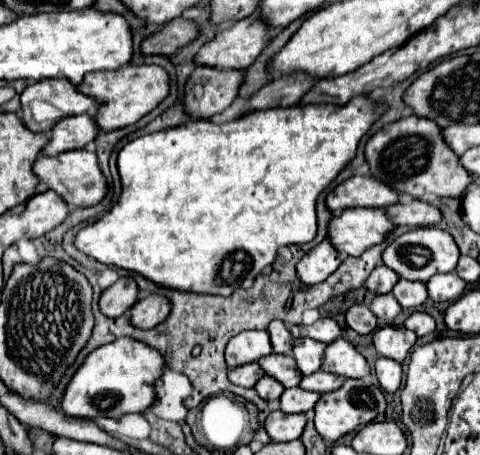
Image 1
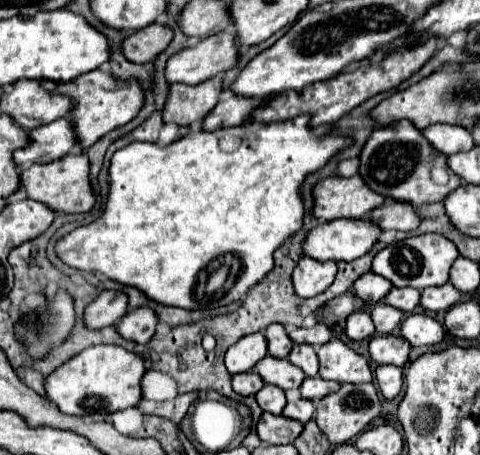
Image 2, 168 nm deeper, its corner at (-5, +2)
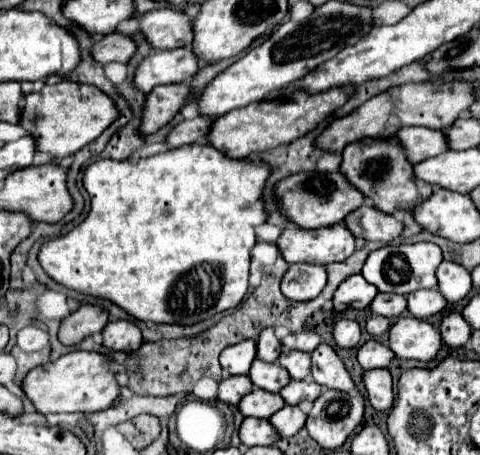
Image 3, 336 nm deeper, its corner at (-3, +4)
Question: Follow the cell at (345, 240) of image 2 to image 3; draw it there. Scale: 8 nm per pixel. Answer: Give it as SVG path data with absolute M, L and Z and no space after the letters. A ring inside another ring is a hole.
M343 224L317 230L287 226L275 244L287 264L305 262L327 266L331 262L343 262L355 252L355 236Z

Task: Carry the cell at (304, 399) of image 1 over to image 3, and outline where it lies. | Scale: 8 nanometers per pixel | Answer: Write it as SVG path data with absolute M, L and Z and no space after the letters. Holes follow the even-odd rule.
M285 406L279 412L275 412L275 416L271 416L269 422L275 426L281 438L287 438L297 434L305 426L305 418L307 414L303 414L297 406Z

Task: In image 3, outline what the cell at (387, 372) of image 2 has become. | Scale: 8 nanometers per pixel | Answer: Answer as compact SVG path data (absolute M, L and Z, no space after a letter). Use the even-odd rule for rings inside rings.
M377 368L377 370L367 370L363 374L363 384L367 390L367 398L369 404L379 410L385 412L391 408L393 404L393 384L391 384L391 374L387 368Z

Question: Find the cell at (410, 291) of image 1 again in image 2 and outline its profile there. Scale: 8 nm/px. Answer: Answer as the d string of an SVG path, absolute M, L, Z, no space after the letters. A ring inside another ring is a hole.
M407 286L407 288L391 288L391 292L385 296L385 302L403 312L411 312L419 304L419 298L421 292Z

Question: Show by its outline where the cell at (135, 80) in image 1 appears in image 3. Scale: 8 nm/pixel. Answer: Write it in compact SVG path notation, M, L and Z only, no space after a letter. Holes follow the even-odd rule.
M57 80L45 84L41 92L23 98L19 124L29 132L29 136L33 136L37 152L47 152L51 154L51 160L61 160L93 142L115 118L117 108L113 100L99 88L71 80Z

